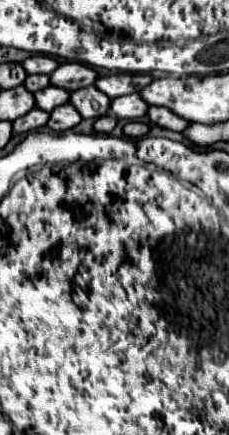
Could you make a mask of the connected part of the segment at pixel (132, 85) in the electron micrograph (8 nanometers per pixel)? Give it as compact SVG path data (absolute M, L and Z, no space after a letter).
M114 73L108 77L100 77L98 83L94 83L100 91L104 91L110 99L114 97L122 97L122 95L130 95L136 91L142 91L142 87L150 85L152 77L150 75L122 75L122 73Z

